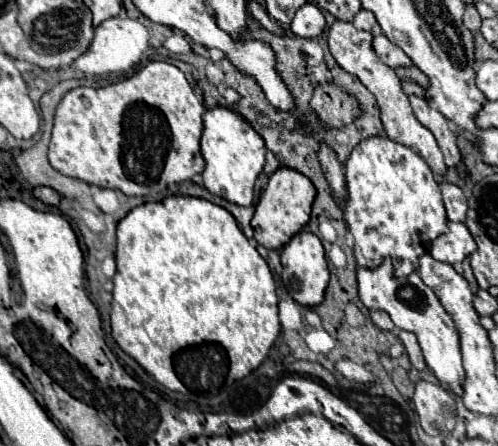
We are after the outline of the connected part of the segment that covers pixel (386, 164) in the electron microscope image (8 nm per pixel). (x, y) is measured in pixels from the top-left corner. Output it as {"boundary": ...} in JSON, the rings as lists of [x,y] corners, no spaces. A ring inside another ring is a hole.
{"boundary":[[[387,137],[361,141],[345,163],[347,197],[343,219],[355,237],[353,257],[359,267],[377,269],[383,259],[393,261],[393,277],[409,277],[419,269],[419,257],[429,253],[435,237],[447,231],[439,183],[429,165],[409,147]]]}

